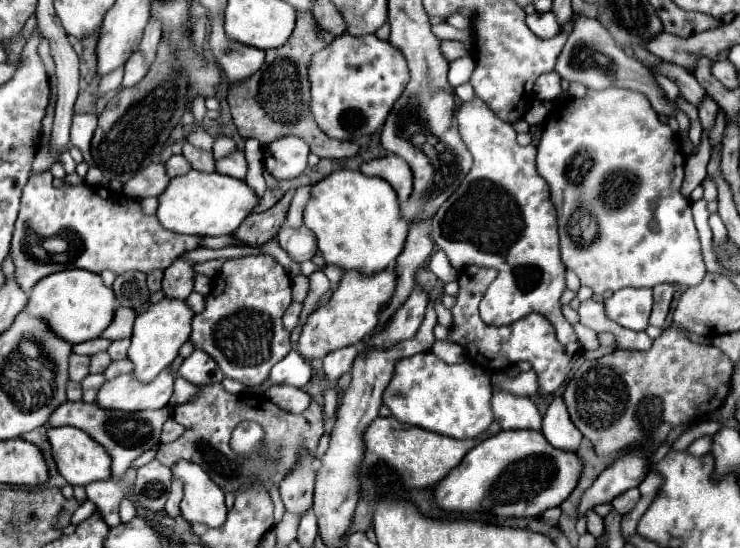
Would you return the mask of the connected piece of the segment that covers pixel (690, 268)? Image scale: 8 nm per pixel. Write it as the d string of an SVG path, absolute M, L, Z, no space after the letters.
M588 89L584 99L570 99L562 107L554 109L554 113L548 117L544 125L542 139L538 143L538 157L536 157L536 167L538 173L546 179L550 187L550 199L556 207L558 213L558 231L560 231L560 253L562 261L568 269L572 269L582 285L588 285L594 289L594 293L604 293L604 291L618 291L622 287L654 287L658 283L674 283L674 285L698 285L706 273L706 265L702 261L700 253L700 241L698 241L698 231L694 227L690 203L682 197L680 185L684 179L684 163L686 155L680 149L680 139L676 133L672 133L670 127L660 123L658 115L650 107L650 101L642 97L640 93L628 91L628 89Z

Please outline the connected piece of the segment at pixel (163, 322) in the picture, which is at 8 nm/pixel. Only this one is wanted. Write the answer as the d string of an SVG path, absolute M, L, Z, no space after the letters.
M168 299L150 305L146 311L142 311L134 323L134 335L132 345L128 349L128 357L134 363L134 375L148 383L152 381L162 369L166 369L178 355L180 347L190 339L190 323L192 323L194 311L186 305L182 299Z

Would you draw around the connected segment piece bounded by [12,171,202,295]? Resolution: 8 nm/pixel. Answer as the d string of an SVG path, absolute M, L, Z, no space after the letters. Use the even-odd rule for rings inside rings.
M44 171L26 183L20 199L20 213L14 227L12 237L12 259L16 265L16 277L24 293L30 295L32 287L58 271L64 269L86 269L92 273L102 273L104 269L114 271L116 275L126 271L140 271L140 273L152 273L156 269L166 269L176 257L194 251L200 247L202 237L196 235L180 235L164 229L156 215L146 215L142 211L142 205L130 197L124 197L122 193L116 193L108 187L90 187L90 185L70 185L62 189L52 187L52 173Z

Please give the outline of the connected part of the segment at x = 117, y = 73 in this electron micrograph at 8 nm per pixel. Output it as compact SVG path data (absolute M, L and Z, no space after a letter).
M118 67L118 69L114 69L112 73L104 75L104 77L100 79L100 93L118 89L118 87L120 87L120 81L122 81L122 75L124 75L124 67Z

